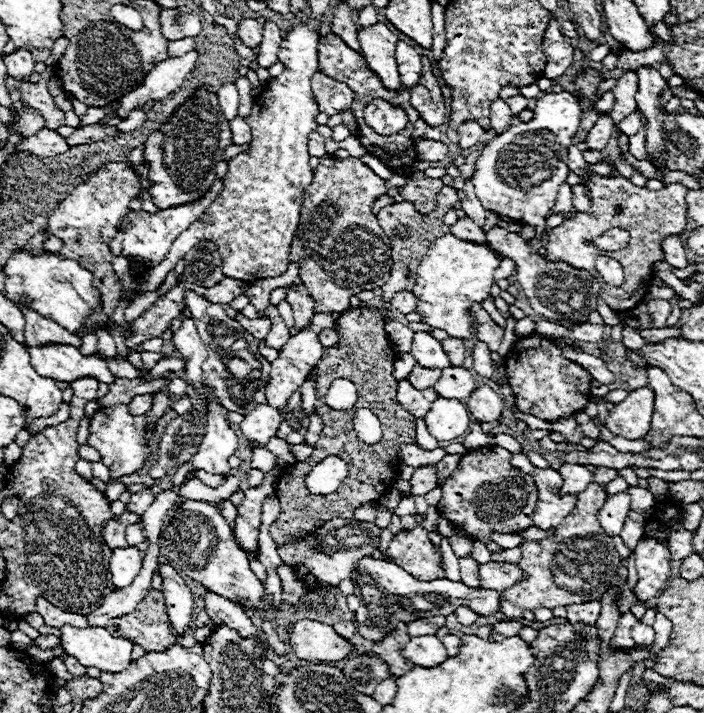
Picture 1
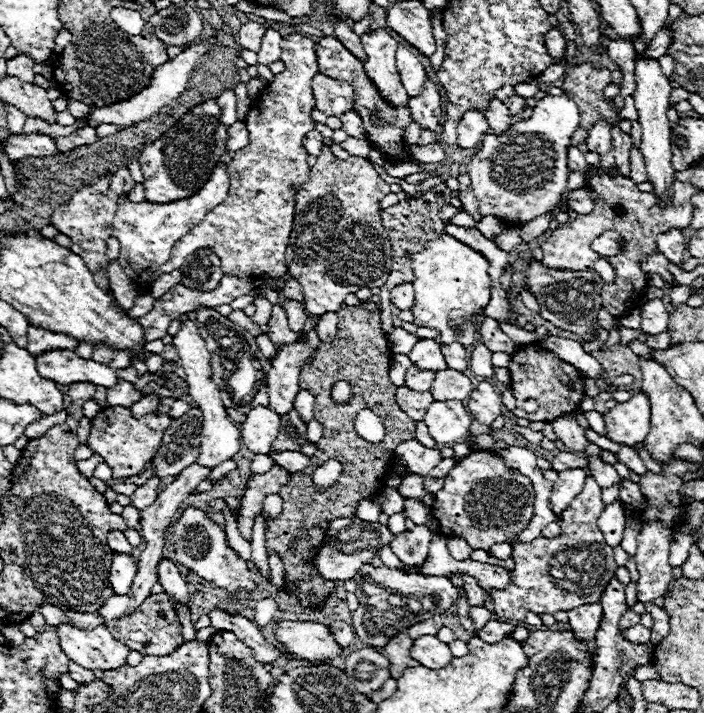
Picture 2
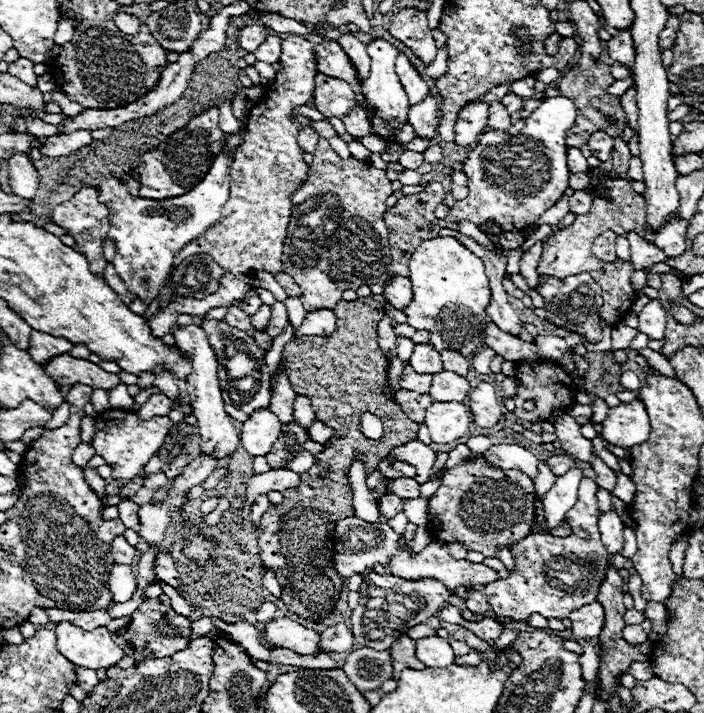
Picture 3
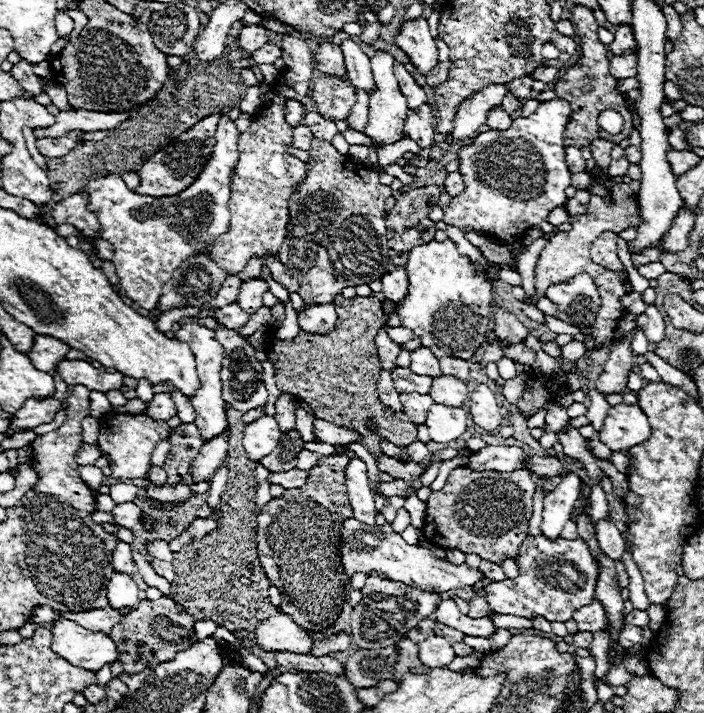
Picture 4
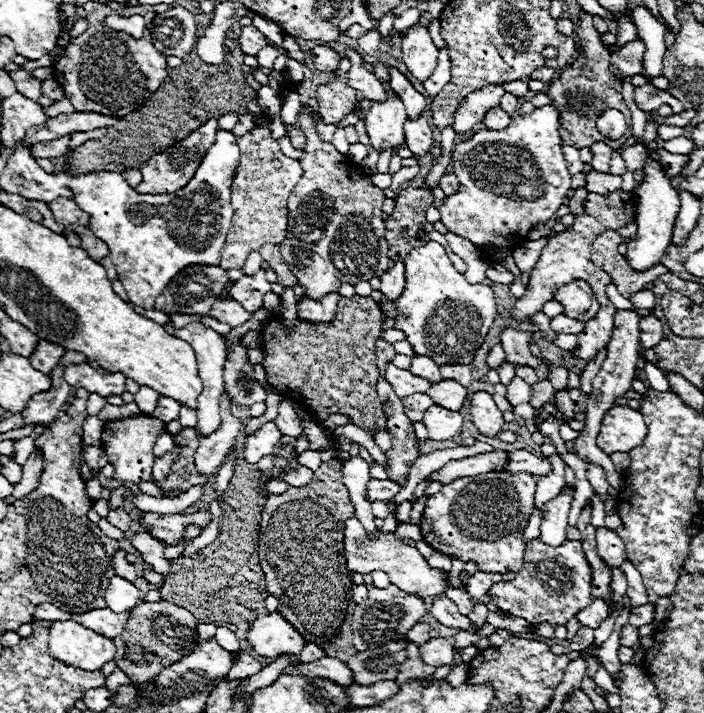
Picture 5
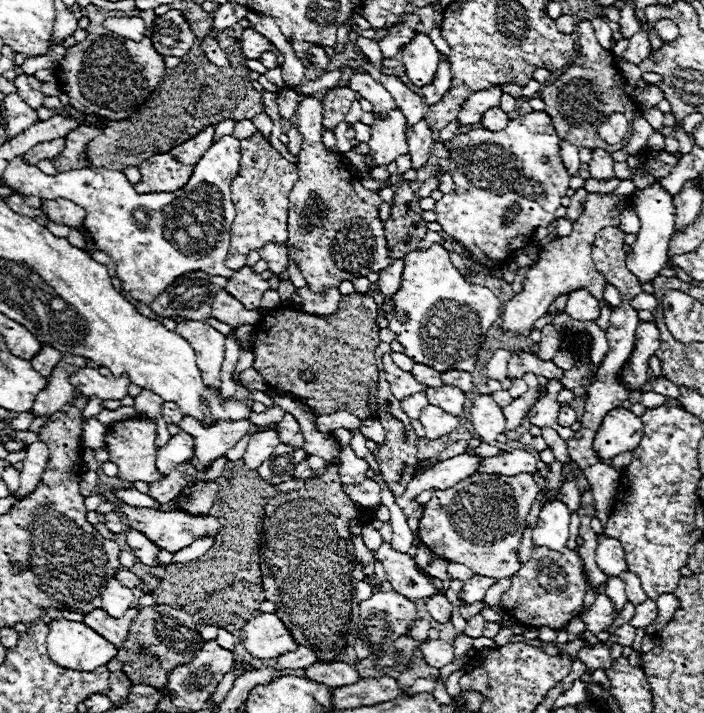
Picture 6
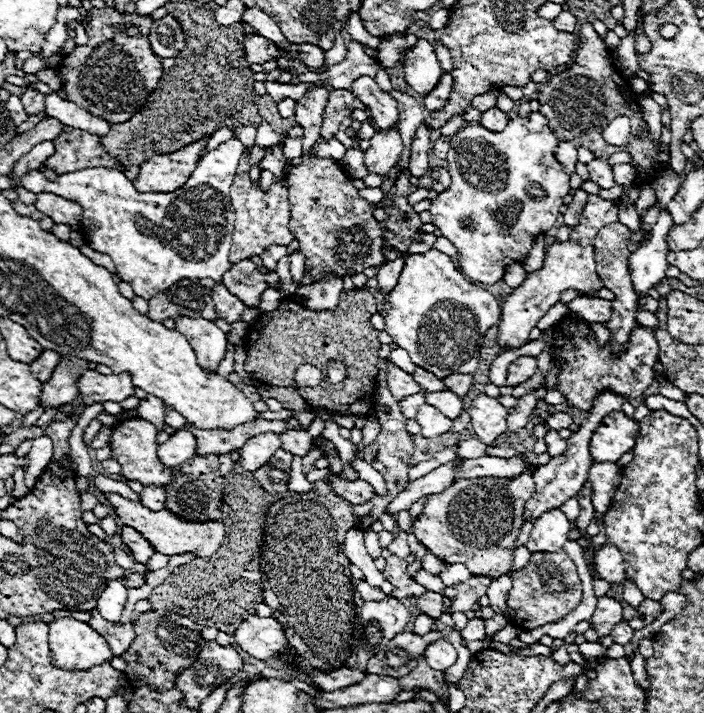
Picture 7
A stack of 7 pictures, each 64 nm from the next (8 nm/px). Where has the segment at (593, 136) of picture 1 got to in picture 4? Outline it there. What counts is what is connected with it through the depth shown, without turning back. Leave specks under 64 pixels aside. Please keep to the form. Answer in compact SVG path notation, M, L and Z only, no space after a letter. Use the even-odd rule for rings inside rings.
M594 138L594 140L590 142L592 156L594 156L594 160L596 160L596 164L598 164L600 168L608 168L612 146L614 146L614 144L612 144L610 140L606 140L606 138Z

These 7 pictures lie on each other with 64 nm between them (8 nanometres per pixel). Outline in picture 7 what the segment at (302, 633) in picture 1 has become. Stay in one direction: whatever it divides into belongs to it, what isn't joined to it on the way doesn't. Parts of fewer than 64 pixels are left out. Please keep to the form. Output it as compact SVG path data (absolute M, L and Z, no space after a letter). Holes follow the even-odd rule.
M250 616L244 620L236 634L236 644L258 660L274 658L286 648L286 634L278 620L272 616Z

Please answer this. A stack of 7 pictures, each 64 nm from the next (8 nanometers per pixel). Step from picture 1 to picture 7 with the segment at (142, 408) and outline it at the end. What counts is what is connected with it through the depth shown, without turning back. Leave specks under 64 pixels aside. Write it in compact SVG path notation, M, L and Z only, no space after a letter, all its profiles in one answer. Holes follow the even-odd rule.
M164 406L164 412L166 412L166 424L172 426L172 428L182 428L186 424L186 418L176 412L172 406Z

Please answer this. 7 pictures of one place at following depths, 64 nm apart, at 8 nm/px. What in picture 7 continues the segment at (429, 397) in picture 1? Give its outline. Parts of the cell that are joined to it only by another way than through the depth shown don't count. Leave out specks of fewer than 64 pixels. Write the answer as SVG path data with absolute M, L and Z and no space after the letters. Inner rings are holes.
M412 394L410 398L404 398L404 400L400 400L402 414L404 414L408 420L416 418L416 412L418 412L418 408L420 408L422 404L426 404L426 400L424 400L424 394Z

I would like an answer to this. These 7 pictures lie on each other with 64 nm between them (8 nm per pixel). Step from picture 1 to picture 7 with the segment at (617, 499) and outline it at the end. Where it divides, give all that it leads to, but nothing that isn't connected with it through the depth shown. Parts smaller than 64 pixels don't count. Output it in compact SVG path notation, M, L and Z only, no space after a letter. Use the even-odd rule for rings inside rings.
M604 544L594 554L594 564L602 580L606 582L622 582L624 580L624 560L620 550L614 544Z

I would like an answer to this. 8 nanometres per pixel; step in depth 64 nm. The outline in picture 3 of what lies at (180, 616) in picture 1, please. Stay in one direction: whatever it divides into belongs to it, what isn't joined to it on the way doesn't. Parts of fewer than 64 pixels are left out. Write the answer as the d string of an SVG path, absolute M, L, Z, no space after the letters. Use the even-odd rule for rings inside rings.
M158 552L158 558L156 558L156 564L154 564L154 572L156 572L156 578L162 580L164 584L172 586L174 590L182 590L182 582L180 582L180 574L174 566L174 560L168 552Z

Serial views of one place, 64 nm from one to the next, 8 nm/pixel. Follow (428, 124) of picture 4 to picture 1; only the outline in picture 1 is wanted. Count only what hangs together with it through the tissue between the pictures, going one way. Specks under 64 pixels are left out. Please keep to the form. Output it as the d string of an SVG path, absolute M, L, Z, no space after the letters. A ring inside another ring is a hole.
M422 56L422 76L418 80L418 86L414 86L410 94L410 102L418 110L420 118L424 118L430 126L446 124L446 104L440 82L432 74L432 62L426 56Z

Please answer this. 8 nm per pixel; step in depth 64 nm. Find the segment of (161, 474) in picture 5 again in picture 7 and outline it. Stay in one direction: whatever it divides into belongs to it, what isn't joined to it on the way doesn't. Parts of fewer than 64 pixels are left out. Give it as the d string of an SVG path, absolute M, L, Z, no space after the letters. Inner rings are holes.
M178 430L158 446L158 456L164 468L174 468L196 456L196 438L188 430Z

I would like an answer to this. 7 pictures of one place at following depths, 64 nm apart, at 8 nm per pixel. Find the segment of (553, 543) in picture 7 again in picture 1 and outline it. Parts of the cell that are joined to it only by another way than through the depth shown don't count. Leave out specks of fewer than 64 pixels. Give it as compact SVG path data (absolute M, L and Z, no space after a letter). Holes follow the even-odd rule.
M564 464L558 470L564 478L564 486L562 486L562 494L576 494L586 490L586 486L590 482L594 482L594 472L588 466L582 464Z

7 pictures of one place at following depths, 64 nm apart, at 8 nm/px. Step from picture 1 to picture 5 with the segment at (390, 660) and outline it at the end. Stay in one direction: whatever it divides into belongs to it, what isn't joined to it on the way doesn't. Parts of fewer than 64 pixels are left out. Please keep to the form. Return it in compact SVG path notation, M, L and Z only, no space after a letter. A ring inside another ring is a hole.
M408 642L406 646L406 660L400 664L398 668L398 678L396 678L396 684L402 686L408 678L424 678L424 676L430 676L434 672L432 666L426 666L422 660L420 660L420 652L418 652L418 646L414 642Z

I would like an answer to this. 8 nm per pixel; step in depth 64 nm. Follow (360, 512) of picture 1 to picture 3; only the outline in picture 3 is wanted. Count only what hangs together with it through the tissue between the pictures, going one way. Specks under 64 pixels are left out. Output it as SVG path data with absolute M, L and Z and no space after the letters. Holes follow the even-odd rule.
M352 462L352 466L350 466L350 482L352 482L352 492L354 492L352 502L354 502L356 516L366 522L377 522L380 510L378 510L378 504L376 504L372 492L366 486L362 462Z

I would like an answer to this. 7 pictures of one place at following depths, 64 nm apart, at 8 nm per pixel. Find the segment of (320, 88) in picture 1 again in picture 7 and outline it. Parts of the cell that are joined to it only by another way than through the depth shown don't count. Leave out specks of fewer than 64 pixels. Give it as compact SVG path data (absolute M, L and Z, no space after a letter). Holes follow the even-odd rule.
M332 90L328 94L328 102L324 108L324 122L322 122L322 138L332 138L338 132L338 126L344 118L350 116L350 112L360 106L360 100L350 90Z

